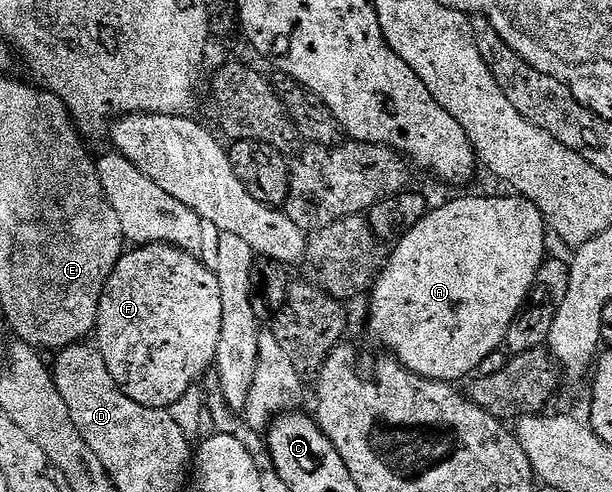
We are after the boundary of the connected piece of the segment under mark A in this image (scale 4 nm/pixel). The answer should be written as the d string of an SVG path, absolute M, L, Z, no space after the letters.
M507 195L511 197L459 197L456 201L447 201L444 205L432 208L409 231L405 236L398 238L386 258L383 272L379 274L373 288L370 290L371 309L375 312L375 318L371 321L371 329L375 332L375 337L384 345L386 352L401 362L411 373L416 373L422 377L428 377L434 381L445 381L448 383L459 383L462 377L470 378L476 372L475 368L494 351L502 346L507 340L507 333L510 331L513 319L519 315L519 310L523 307L523 302L527 299L527 292L531 289L533 279L537 271L543 266L547 249L547 237L549 230L544 222L543 213L536 205L518 195Z

